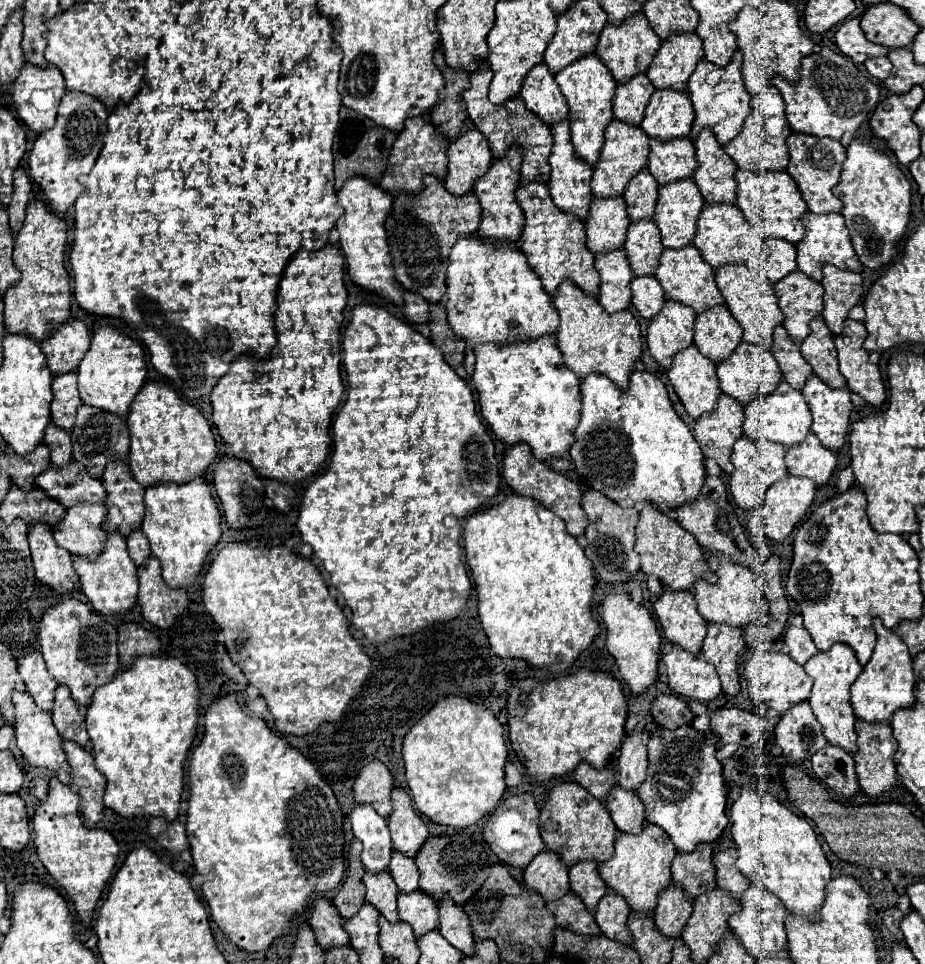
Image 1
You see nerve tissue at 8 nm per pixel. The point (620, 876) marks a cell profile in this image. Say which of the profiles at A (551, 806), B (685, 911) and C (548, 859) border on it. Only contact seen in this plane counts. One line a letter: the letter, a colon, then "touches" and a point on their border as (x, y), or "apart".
A: touches (613, 850)
B: touches (657, 899)
C: apart

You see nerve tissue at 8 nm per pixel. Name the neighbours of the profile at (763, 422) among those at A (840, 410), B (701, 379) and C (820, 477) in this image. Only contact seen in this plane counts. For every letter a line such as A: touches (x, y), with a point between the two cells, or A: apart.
A: touches (809, 410)
B: apart
C: touches (799, 443)

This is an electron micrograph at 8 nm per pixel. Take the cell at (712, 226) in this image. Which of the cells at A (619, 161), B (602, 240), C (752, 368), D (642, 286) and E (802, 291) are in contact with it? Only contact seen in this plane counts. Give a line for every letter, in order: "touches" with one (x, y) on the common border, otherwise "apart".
A: apart
B: apart
C: apart
D: apart
E: apart

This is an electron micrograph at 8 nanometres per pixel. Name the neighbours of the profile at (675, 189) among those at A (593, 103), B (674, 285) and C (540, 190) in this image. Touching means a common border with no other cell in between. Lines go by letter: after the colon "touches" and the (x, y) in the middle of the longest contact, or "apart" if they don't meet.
A: apart
B: touches (677, 248)
C: apart

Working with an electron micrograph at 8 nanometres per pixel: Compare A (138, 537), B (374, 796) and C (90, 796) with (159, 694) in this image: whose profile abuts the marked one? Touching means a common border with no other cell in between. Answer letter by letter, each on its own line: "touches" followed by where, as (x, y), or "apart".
A: apart
B: apart
C: touches (100, 773)

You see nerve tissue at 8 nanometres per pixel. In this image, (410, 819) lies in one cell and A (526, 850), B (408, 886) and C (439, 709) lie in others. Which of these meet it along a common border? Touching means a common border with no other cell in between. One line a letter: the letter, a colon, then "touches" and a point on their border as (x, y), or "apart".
A: apart
B: touches (403, 855)
C: touches (411, 801)

